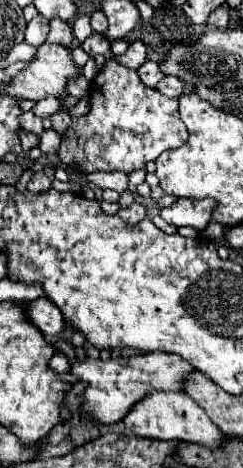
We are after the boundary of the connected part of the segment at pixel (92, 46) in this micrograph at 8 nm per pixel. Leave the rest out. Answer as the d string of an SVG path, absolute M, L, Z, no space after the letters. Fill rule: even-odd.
M93 34L93 36L89 36L83 44L81 44L81 48L93 58L93 56L105 56L107 60L113 60L115 58L115 54L111 52L111 42L107 40L107 38L103 38L101 34Z

